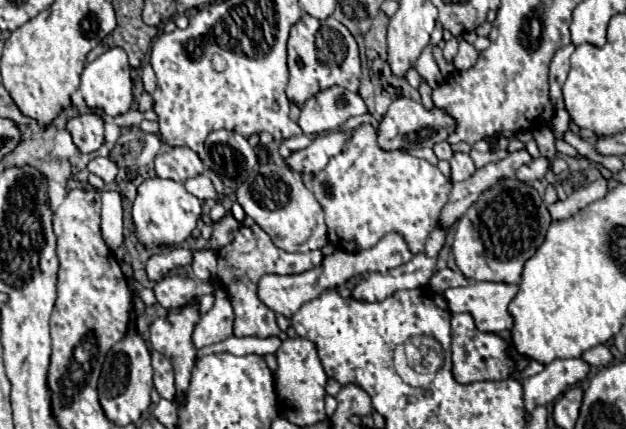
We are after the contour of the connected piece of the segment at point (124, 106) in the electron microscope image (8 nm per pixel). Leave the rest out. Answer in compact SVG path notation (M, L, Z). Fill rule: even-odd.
M112 48L102 56L98 56L94 62L90 62L80 76L80 92L88 108L92 110L102 110L108 116L120 116L128 112L132 106L132 78L124 50Z

